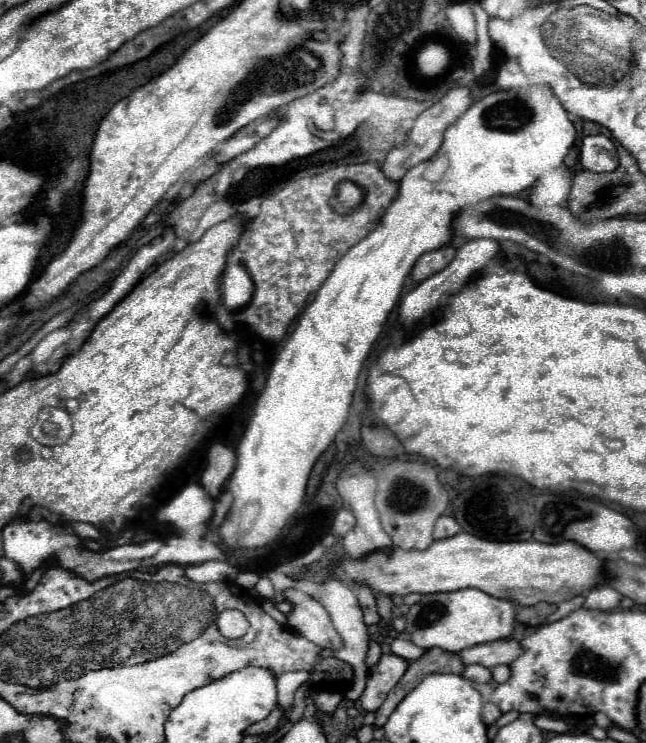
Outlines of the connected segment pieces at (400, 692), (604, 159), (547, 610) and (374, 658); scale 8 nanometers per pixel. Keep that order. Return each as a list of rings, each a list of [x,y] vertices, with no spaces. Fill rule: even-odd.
[[[439,647],[427,649],[419,659],[415,659],[415,663],[409,663],[409,669],[405,671],[403,679],[389,691],[385,703],[377,711],[375,727],[385,725],[385,721],[389,719],[393,709],[399,705],[399,701],[411,689],[415,689],[423,681],[423,677],[427,677],[431,673],[437,673],[437,671],[439,673],[457,673],[457,675],[461,675],[465,671],[465,663],[457,653],[449,653],[449,651],[443,651]]]
[[[605,135],[585,137],[581,145],[581,165],[583,169],[595,171],[595,173],[615,171],[619,165],[615,143]]]
[[[537,603],[537,605],[531,605],[531,607],[519,607],[517,621],[525,623],[525,625],[531,625],[531,627],[537,627],[537,625],[545,623],[545,619],[555,609],[557,609],[557,605],[551,605],[551,603]]]
[[[371,641],[371,643],[369,643],[367,657],[365,657],[367,667],[369,667],[369,669],[371,669],[371,667],[375,667],[375,663],[379,661],[379,657],[381,657],[381,647],[379,647],[379,643],[377,643],[377,641]]]

